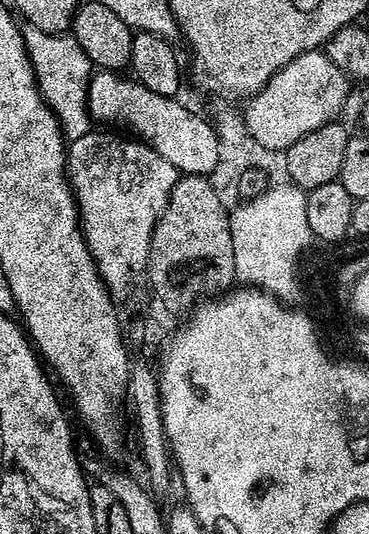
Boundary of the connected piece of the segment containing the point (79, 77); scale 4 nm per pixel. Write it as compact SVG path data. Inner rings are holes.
M28 27L23 30L24 46L28 48L28 58L32 64L32 71L36 76L36 85L44 96L44 104L51 109L54 116L60 120L60 127L68 141L78 139L90 132L90 118L88 116L88 80L92 78L94 66L86 51L78 47L78 43L70 35L47 33Z

